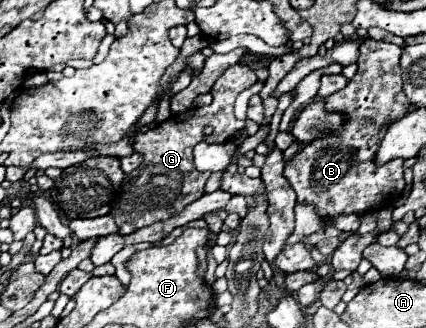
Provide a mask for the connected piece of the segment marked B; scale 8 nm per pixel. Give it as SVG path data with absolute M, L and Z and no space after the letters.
M366 40L360 46L358 72L348 84L324 100L326 112L344 114L344 126L338 134L324 134L306 144L284 168L284 176L298 194L298 204L312 204L320 218L336 218L340 214L366 214L382 210L400 200L404 182L404 160L392 160L384 166L374 162L376 150L394 120L400 120L410 100L402 92L400 70L402 48L388 42Z

